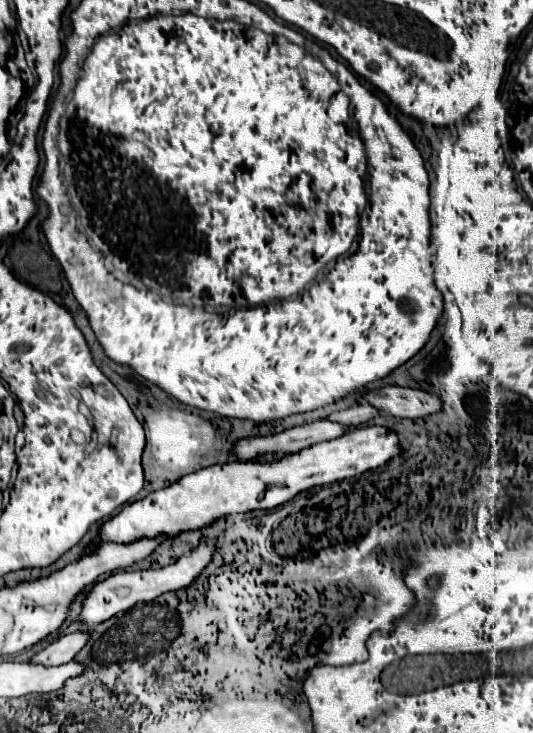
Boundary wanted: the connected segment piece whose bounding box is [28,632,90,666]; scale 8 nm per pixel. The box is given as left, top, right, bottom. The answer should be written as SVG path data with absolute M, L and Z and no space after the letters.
M74 632L68 636L62 636L60 640L48 644L44 650L36 652L28 662L32 664L46 664L46 666L60 666L70 662L78 650L90 640L90 634L82 634L82 632Z

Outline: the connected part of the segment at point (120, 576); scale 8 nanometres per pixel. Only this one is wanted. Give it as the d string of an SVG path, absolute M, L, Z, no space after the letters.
M214 544L208 546L198 546L194 548L188 556L178 558L178 562L166 566L166 568L156 568L156 570L140 570L140 572L118 572L108 576L102 582L96 582L82 598L82 612L78 616L78 622L82 624L90 624L94 626L94 620L108 620L110 616L124 612L128 608L132 608L134 604L142 604L142 602L150 602L154 598L158 598L164 592L170 590L178 590L178 588L186 588L192 584L192 580L206 568L206 564L212 560L212 552L214 552Z

